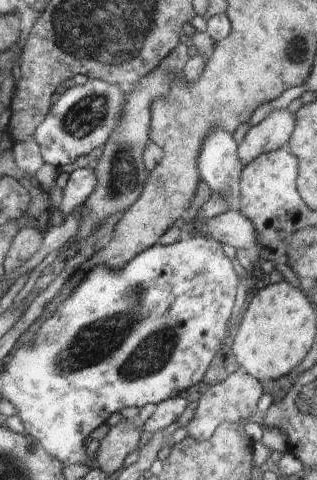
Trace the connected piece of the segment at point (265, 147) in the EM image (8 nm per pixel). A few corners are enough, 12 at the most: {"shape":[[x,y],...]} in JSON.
{"shape":[[273,110],[237,145],[239,170],[286,148],[295,128],[289,110]]}

